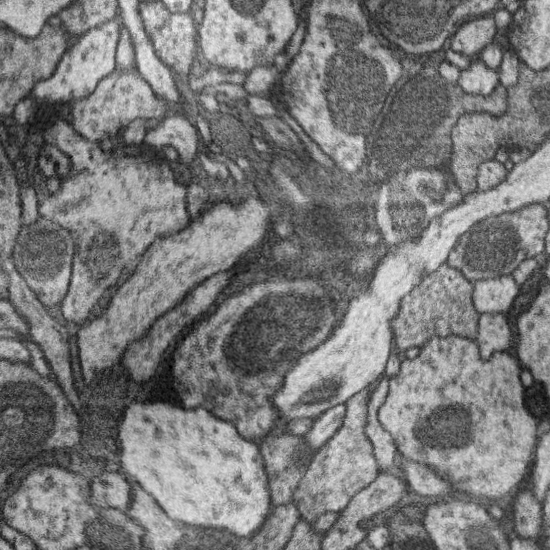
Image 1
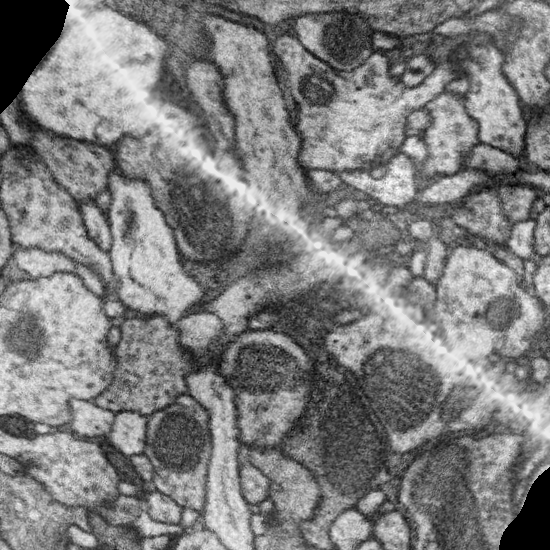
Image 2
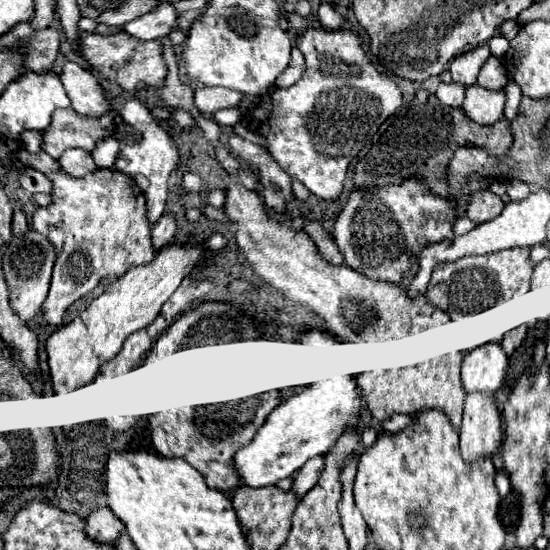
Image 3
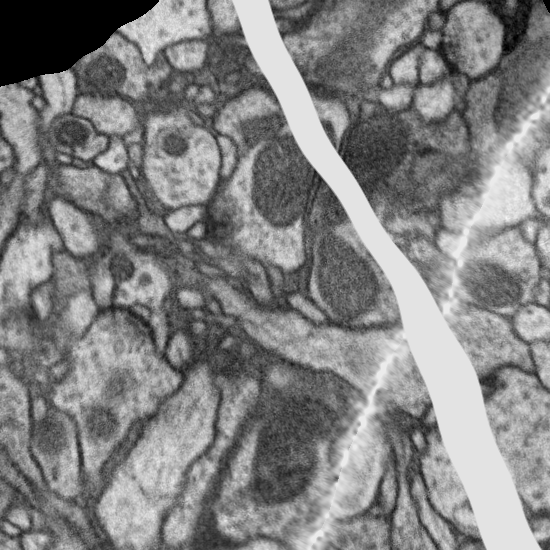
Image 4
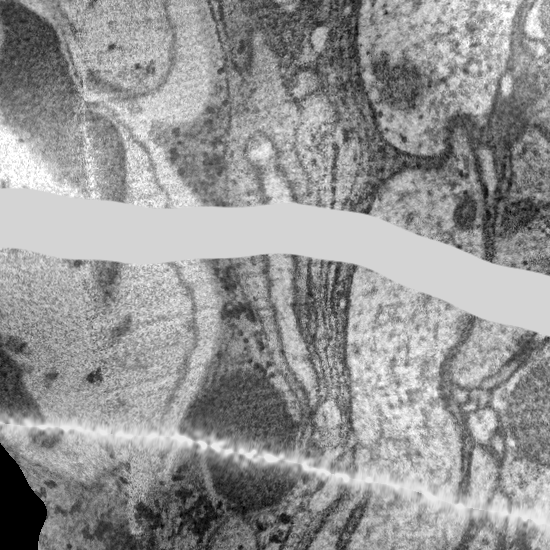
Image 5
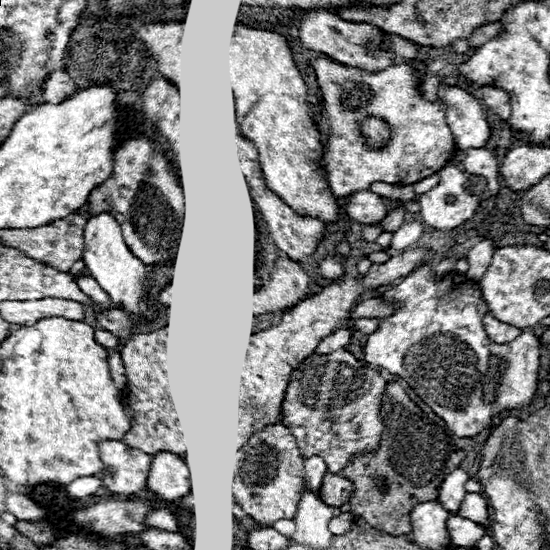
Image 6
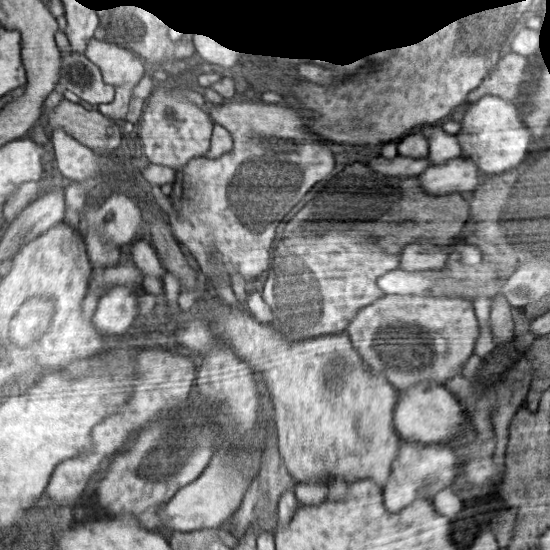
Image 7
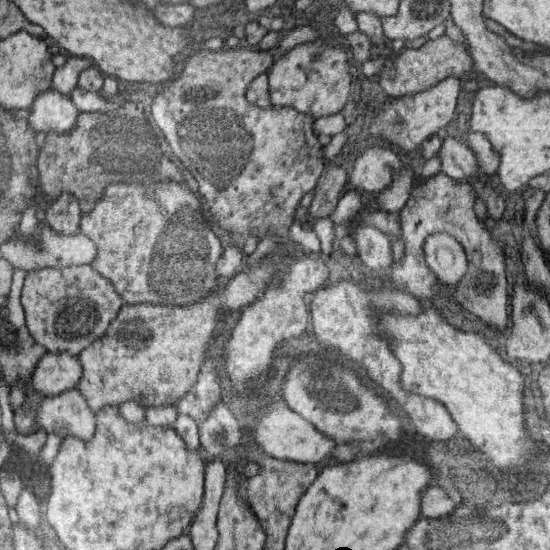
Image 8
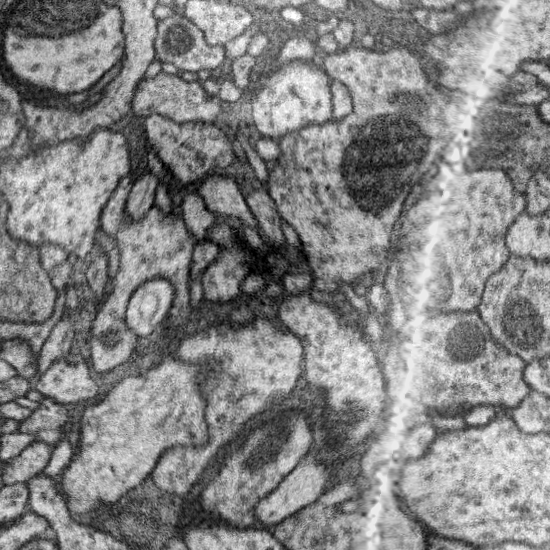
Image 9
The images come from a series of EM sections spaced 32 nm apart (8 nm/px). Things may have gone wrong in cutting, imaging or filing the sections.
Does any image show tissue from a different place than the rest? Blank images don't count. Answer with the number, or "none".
5

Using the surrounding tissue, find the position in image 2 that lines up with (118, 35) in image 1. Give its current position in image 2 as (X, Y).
(510, 156)

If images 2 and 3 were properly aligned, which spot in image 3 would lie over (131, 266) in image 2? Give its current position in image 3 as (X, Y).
(324, 433)

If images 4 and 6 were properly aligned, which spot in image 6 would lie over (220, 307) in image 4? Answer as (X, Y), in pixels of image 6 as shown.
(380, 261)

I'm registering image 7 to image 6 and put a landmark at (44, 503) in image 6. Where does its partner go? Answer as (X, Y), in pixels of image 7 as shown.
(475, 528)

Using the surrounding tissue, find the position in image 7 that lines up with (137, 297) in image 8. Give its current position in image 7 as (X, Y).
(333, 327)

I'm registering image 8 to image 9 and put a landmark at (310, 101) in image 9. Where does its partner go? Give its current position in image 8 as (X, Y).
(288, 86)

